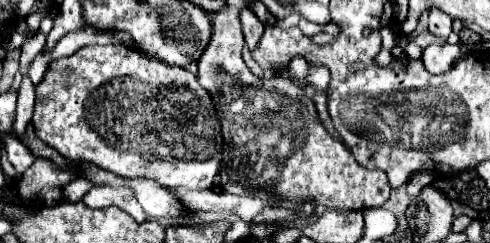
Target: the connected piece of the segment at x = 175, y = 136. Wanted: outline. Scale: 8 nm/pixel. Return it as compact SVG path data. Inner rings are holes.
M84 46L78 52L74 52L68 58L60 58L54 60L42 82L36 86L36 106L34 106L34 116L32 116L32 124L34 124L34 132L36 136L52 146L54 150L58 150L64 158L68 160L88 160L90 164L96 164L116 176L124 176L124 178L152 178L162 186L184 186L190 190L204 190L204 188L212 188L214 182L218 182L218 170L220 170L220 144L216 142L216 138L220 138L220 126L214 120L214 110L212 110L212 102L208 98L208 94L204 90L200 90L198 82L196 82L196 74L180 68L180 66L166 66L162 62L152 62L146 60L142 54L138 54L136 50L128 48L128 46Z

